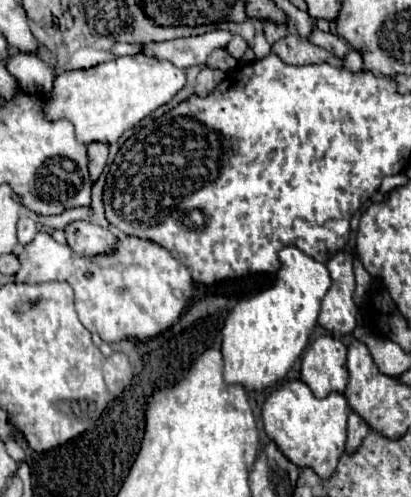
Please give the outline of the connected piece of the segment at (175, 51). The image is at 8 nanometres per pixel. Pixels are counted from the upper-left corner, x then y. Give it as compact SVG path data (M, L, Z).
M215 28L201 36L175 38L161 44L147 44L143 48L145 54L151 54L159 60L169 60L177 68L189 68L195 64L205 64L207 56L215 48L225 48L231 38L231 32Z

